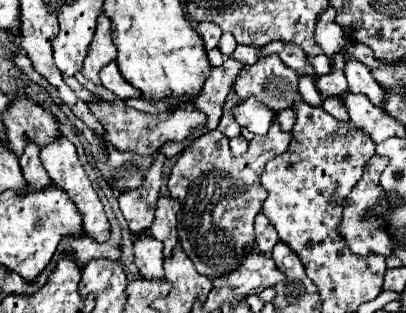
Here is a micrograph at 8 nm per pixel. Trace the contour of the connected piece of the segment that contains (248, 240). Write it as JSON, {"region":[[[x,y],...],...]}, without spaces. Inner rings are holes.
{"region":[[[273,120],[269,134],[255,136],[249,142],[249,152],[239,158],[231,158],[229,140],[219,130],[207,132],[195,140],[193,152],[189,146],[189,158],[187,148],[181,152],[169,176],[169,192],[181,204],[177,214],[181,246],[193,260],[199,274],[205,274],[207,278],[223,276],[241,264],[243,250],[247,246],[255,246],[253,220],[267,198],[259,178],[265,170],[265,164],[285,152],[289,142],[291,132],[283,132],[279,122]],[[191,156],[195,156],[193,162]]]}

